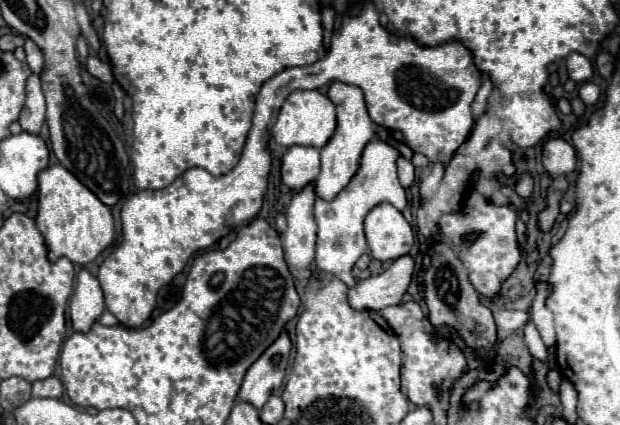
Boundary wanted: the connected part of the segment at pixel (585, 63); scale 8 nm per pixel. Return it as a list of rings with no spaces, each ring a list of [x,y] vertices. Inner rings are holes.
[[[571,53],[567,57],[567,71],[569,71],[569,79],[573,79],[575,83],[585,83],[593,75],[593,65],[585,55]]]

